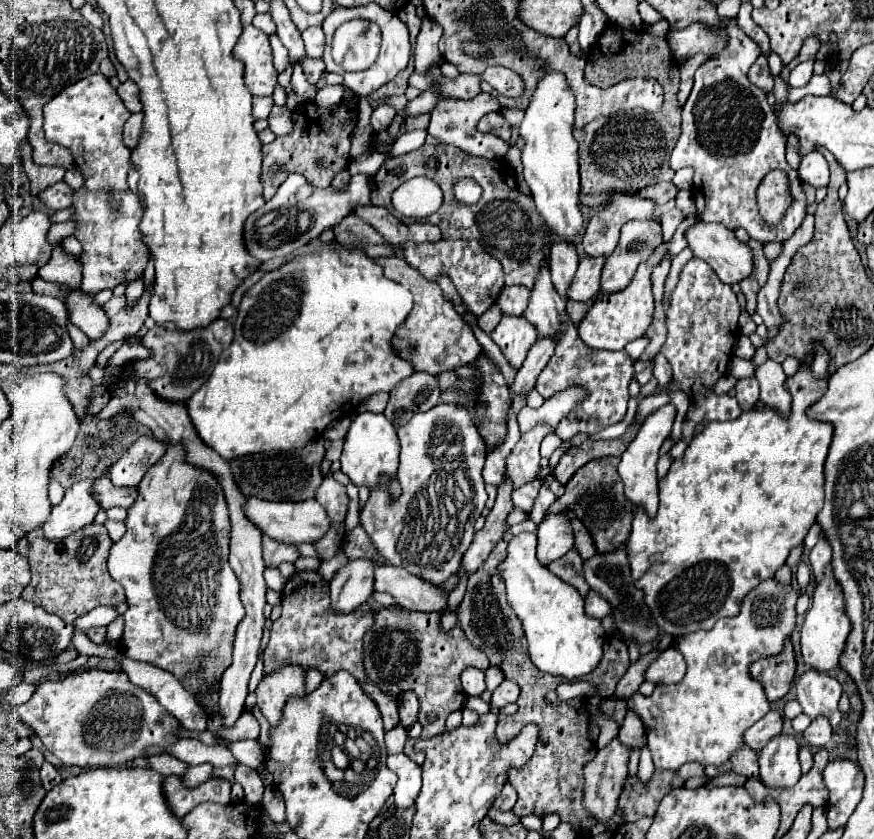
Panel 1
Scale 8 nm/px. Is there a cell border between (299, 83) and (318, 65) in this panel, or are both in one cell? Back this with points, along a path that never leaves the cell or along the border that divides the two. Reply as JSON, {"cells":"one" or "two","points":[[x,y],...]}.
{"cells":"two","points":[[299,62],[301,68],[303,68],[304,70],[304,75],[306,76],[307,82],[311,83],[314,87]]}

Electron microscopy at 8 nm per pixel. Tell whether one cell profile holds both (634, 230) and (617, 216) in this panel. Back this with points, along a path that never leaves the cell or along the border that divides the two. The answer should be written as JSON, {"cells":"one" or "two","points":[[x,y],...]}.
{"cells":"two","points":[[605,258],[611,255],[618,246],[622,227],[628,221],[655,220]]}

